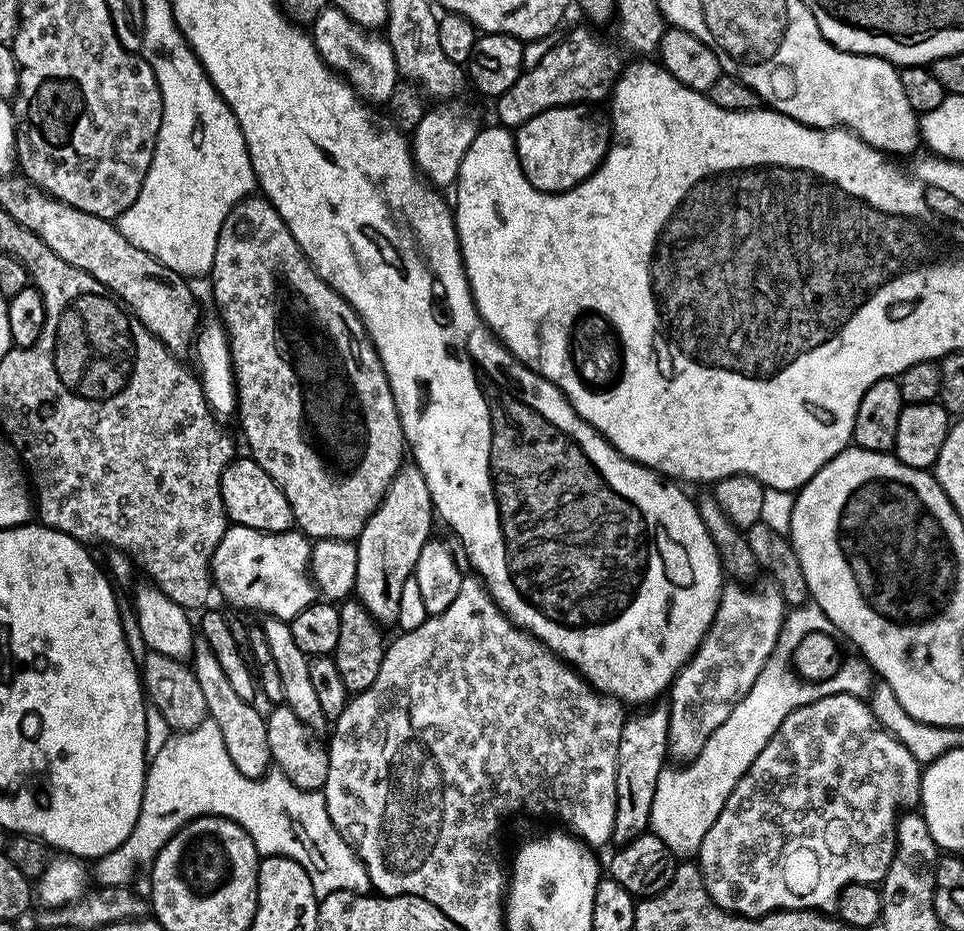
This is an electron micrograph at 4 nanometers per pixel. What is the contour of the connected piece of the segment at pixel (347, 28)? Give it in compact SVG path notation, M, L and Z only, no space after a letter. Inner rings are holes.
M329 6L323 8L311 21L310 35L326 66L334 72L339 72L363 100L373 106L387 105L394 86L402 77L394 62L394 50L390 50L390 42L379 31L363 28L361 24L354 23L340 8Z

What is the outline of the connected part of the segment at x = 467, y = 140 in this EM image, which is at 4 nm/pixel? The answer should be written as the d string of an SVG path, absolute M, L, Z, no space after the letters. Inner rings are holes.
M444 102L439 106L429 107L422 122L418 122L418 126L410 134L412 161L416 164L417 172L440 190L451 189L455 185L462 170L462 158L466 158L466 150L470 150L482 127L479 114L470 105L456 103L460 102Z

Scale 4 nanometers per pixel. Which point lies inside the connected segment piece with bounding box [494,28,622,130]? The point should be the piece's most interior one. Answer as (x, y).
(580, 69)

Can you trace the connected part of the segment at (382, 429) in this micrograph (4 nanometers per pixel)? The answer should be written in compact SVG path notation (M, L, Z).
M253 194L245 196L232 208L230 214L226 214L226 222L222 222L222 230L218 234L218 246L214 246L214 262L210 273L210 281L212 280L212 296L216 299L216 308L220 311L219 319L222 321L224 330L228 334L228 349L232 355L232 374L236 377L236 412L240 416L240 428L244 431L244 440L248 443L251 459L258 462L258 466L262 466L262 470L266 470L266 474L270 474L270 478L274 478L274 482L279 488L283 488L286 494L286 502L290 502L290 510L295 527L303 532L305 536L313 541L317 540L350 540L355 541L360 531L366 526L366 522L377 506L382 502L382 498L386 494L386 490L390 486L390 482L394 478L394 474L398 474L401 464L406 460L406 441L404 439L404 431L400 425L398 418L398 410L394 402L394 394L388 385L388 379L384 373L382 362L376 353L376 347L372 344L372 339L368 336L368 331L364 328L364 323L360 321L360 315L353 310L345 300L333 290L323 278L316 273L316 268L306 258L306 254L298 246L298 242L294 242L294 234L290 234L290 230L286 226L286 222L278 214L278 210L270 203L268 197L263 194Z

